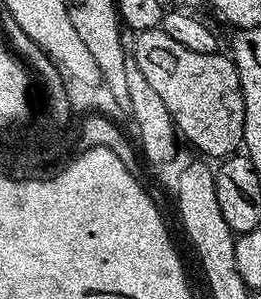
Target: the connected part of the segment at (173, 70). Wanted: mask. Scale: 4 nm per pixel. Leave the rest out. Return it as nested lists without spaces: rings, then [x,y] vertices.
[[[158,27],[136,35],[135,56],[143,77],[146,77],[154,92],[165,102],[178,135],[184,141],[187,139],[199,151],[196,153],[207,158],[212,158],[211,156],[226,158],[240,151],[245,130],[245,98],[235,62],[230,55],[219,52],[196,54],[194,50],[185,50],[185,46],[180,46],[174,38],[169,38],[169,34],[163,32],[162,27]]]

